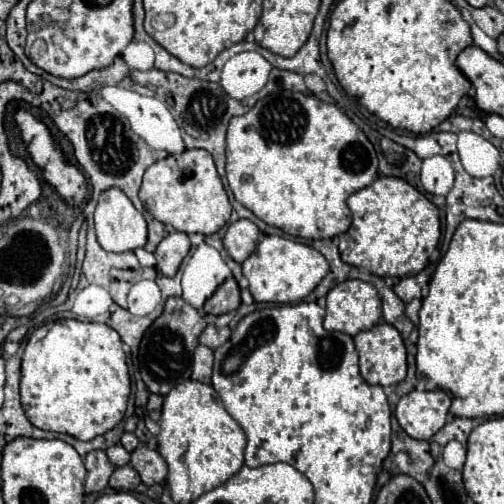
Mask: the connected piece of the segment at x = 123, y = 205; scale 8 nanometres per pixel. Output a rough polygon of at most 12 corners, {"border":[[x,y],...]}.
{"border":[[116,187],[100,195],[94,225],[110,253],[146,245],[144,215]]}

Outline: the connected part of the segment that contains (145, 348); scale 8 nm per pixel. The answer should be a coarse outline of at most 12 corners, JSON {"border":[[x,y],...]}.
{"border":[[170,297],[140,343],[140,373],[164,397],[190,379],[204,317]]}

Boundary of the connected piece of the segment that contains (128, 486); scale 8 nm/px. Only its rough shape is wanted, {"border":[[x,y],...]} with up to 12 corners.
{"border":[[130,465],[116,467],[110,487],[134,491],[140,475]]}

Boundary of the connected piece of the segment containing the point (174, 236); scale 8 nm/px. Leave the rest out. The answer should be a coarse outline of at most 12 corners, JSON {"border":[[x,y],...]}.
{"border":[[168,233],[154,255],[158,269],[174,277],[190,251],[190,239]]}

